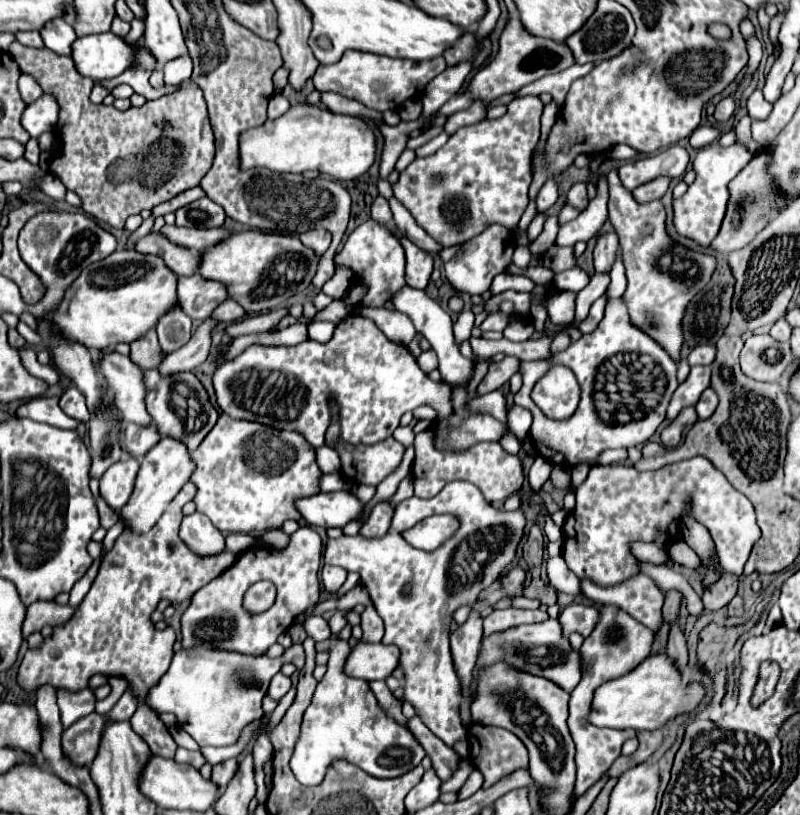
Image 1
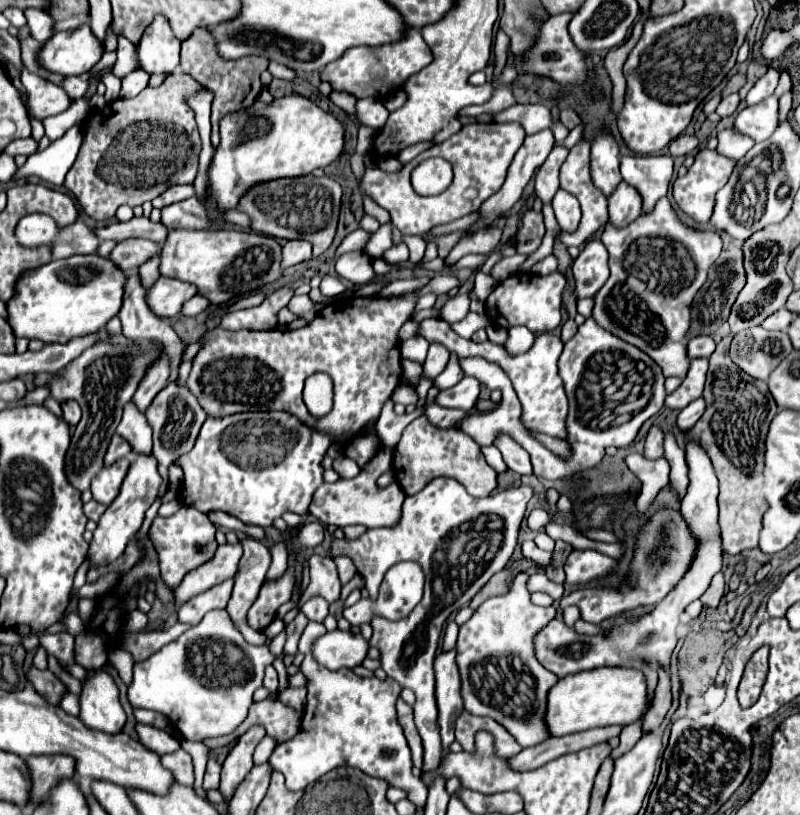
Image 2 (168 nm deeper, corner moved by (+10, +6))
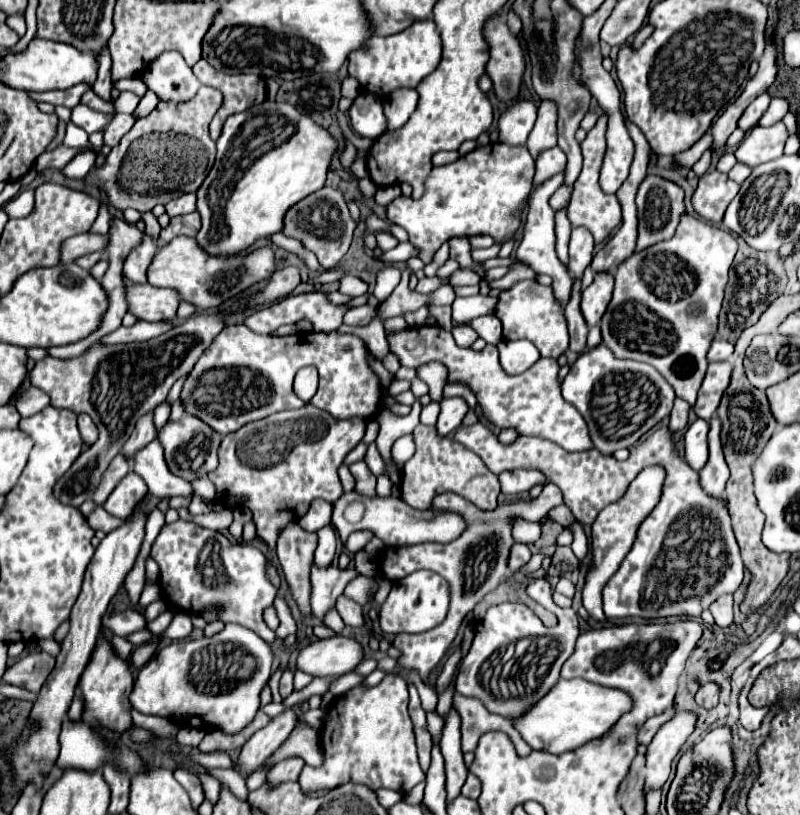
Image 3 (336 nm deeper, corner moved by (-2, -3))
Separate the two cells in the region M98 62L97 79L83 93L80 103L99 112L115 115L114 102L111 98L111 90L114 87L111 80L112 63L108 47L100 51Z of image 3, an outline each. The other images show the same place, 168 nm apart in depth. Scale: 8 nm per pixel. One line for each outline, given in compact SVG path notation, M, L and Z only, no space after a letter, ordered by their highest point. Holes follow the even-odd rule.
M108 47L100 51L98 56L99 69L95 83L89 85L89 89L95 92L96 97L111 102L111 90L114 87L111 80L111 56Z
M87 89L87 91L83 93L80 103L89 106L89 108L94 108L99 112L115 115L114 102L105 102L105 100L99 99L91 89Z

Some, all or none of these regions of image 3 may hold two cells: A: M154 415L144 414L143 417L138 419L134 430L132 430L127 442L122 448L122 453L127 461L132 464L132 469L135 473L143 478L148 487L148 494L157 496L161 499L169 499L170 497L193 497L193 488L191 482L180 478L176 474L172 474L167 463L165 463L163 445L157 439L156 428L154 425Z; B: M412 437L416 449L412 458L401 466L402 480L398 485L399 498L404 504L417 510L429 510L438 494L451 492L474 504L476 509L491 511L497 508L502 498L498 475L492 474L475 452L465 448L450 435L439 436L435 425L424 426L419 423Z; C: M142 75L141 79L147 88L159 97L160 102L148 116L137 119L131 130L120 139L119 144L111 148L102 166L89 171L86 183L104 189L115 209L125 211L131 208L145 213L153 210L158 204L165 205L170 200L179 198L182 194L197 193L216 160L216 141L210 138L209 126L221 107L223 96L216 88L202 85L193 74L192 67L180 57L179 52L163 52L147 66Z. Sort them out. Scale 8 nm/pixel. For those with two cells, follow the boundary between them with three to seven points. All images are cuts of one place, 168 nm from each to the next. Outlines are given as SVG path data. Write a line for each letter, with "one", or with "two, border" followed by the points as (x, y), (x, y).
A: two, border (156, 438), (149, 441), (135, 453), (132, 464)
B: one
C: two, border (201, 84), (196, 94), (187, 101), (160, 101)

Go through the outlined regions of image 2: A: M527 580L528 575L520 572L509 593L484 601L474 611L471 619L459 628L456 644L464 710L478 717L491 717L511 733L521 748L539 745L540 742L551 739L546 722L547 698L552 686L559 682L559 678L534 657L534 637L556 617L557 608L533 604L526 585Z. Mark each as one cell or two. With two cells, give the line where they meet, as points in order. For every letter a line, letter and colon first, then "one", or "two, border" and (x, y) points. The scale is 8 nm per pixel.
A: one

